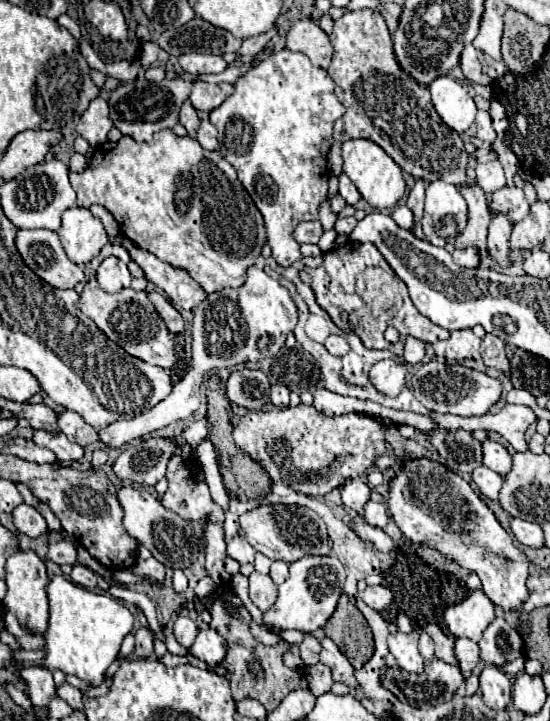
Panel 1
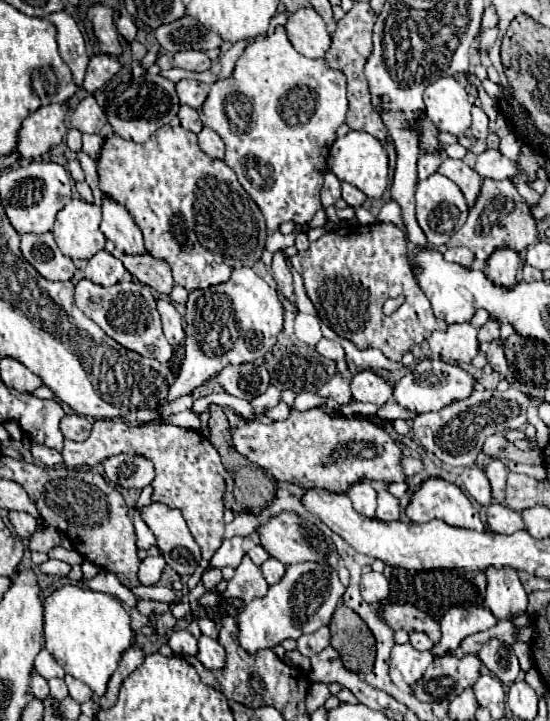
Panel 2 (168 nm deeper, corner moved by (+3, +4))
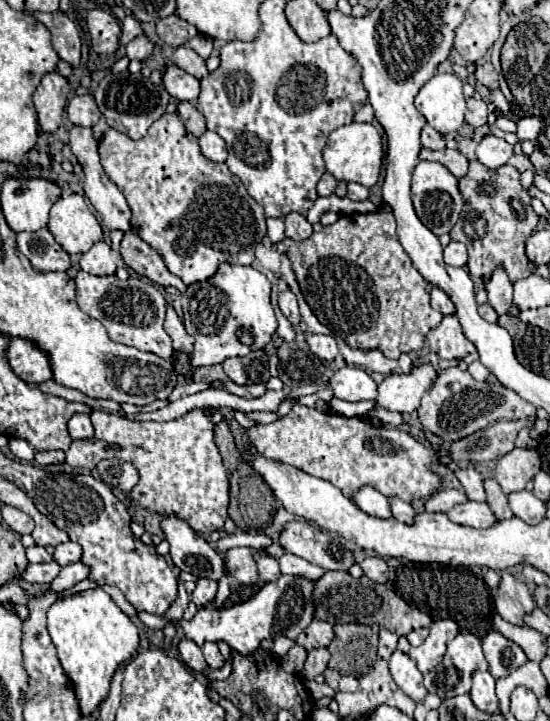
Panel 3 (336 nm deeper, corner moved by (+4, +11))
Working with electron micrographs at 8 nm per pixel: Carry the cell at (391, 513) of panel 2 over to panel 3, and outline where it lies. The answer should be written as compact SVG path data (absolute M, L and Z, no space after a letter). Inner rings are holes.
M390 498L390 504L392 504L392 514L398 522L404 522L404 524L414 524L414 508L408 504L408 502L402 502L400 498Z

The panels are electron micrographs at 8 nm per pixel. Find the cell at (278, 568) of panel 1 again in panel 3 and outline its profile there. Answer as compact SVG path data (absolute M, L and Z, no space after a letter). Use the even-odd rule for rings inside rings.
M262 556L256 562L258 562L258 576L262 582L276 582L280 578L280 568L278 568L276 558Z

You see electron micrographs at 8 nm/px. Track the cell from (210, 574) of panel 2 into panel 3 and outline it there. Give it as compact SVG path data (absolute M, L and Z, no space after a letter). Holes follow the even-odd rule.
M200 578L200 580L196 582L196 590L192 592L192 602L194 602L198 608L202 608L202 606L208 604L210 600L214 600L216 588L218 588L218 584L216 584L214 580L204 580L204 578Z

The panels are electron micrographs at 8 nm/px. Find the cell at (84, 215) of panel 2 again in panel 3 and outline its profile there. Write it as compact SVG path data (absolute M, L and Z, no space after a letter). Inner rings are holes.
M78 194L60 196L54 202L48 230L68 254L84 254L102 240L102 228L96 216Z

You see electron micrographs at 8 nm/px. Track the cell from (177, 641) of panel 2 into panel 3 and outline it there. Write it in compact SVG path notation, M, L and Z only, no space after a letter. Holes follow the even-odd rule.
M184 638L184 640L180 642L178 650L180 650L182 662L184 662L190 670L194 670L196 674L204 674L204 672L206 672L208 664L206 664L204 654L202 654L202 650L200 650L200 646L198 646L198 644L192 644L192 640Z

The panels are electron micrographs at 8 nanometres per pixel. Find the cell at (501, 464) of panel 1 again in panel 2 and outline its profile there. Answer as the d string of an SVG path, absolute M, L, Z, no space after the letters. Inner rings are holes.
M491 459L489 465L487 465L487 469L485 469L485 473L487 473L489 481L491 481L493 497L495 497L501 505L505 505L505 499L503 499L503 497L505 497L505 481L507 481L507 473L509 473L507 465L505 465L503 461L499 461L499 459Z

